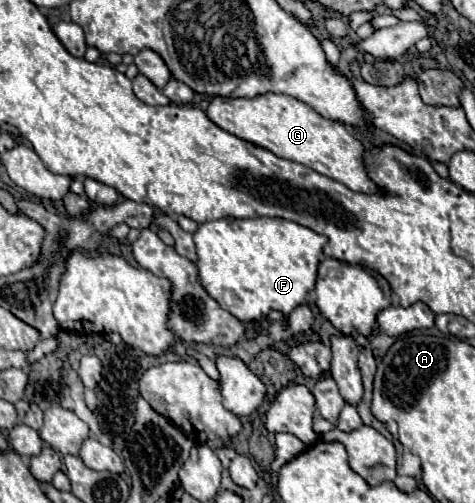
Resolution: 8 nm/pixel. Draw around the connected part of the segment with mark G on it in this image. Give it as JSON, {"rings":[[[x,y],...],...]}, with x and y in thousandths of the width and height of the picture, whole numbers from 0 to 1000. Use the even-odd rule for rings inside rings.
{"rings":[[[549,187],[541,195],[448,195],[436,231],[465,258],[516,278],[533,282],[545,294],[575,302],[596,318],[617,318],[651,330],[655,338],[693,350],[731,374],[764,386],[798,382],[802,374],[777,354],[768,338],[768,290],[718,247],[680,235],[659,215],[642,211],[621,195],[600,187]]]}

